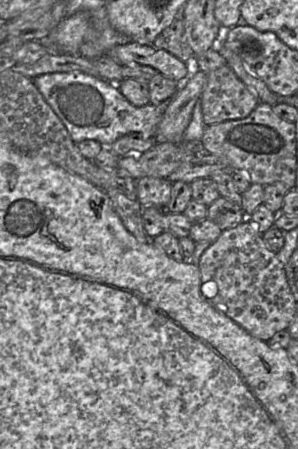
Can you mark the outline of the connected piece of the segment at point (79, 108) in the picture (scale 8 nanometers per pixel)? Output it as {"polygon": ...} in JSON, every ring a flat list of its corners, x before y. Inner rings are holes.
{"polygon":[[81,71,46,73,35,77,33,82,75,143,89,139,98,141,104,147,129,133,155,137,157,126,171,102,167,99,157,105,148,103,136,107,122,95,118,84]]}

